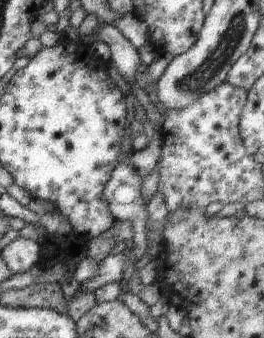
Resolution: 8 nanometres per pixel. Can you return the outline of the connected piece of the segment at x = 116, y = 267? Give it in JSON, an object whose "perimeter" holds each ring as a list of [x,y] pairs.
{"perimeter":[[[125,251],[116,255],[108,255],[100,261],[95,276],[80,284],[82,292],[96,292],[105,284],[121,282],[123,280],[122,274],[126,270],[127,256],[129,256],[129,252]]]}

